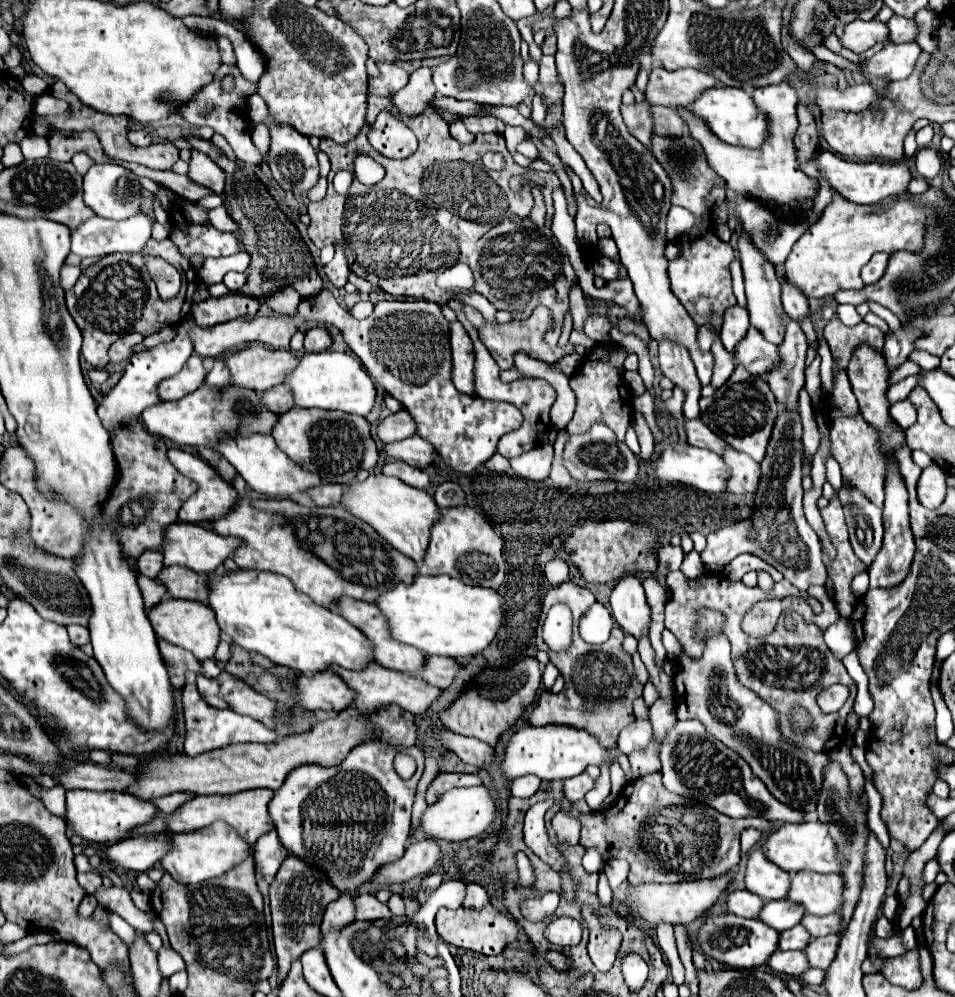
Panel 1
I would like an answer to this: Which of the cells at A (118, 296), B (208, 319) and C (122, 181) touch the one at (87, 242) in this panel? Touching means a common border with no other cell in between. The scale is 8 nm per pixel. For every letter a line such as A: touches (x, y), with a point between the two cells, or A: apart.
A: touches (127, 251)
B: apart
C: touches (117, 219)

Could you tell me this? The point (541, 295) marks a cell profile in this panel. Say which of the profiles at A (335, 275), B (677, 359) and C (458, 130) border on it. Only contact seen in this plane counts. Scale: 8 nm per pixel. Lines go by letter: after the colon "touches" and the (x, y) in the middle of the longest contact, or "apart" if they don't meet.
A: touches (345, 257)
B: apart
C: touches (455, 138)

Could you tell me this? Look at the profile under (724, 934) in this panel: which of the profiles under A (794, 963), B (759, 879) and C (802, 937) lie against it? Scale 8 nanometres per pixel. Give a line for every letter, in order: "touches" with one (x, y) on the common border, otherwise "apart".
A: touches (769, 956)
B: apart
C: touches (778, 939)

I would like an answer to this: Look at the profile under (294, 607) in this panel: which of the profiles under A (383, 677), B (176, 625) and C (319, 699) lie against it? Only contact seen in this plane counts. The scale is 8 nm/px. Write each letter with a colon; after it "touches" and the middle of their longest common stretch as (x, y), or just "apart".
A: touches (353, 669)
B: touches (216, 619)
C: touches (316, 673)

